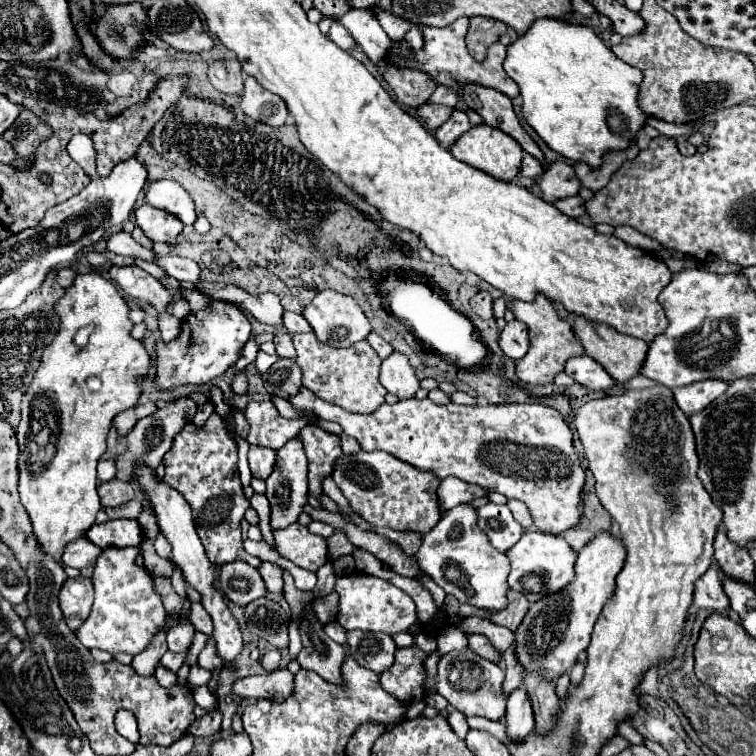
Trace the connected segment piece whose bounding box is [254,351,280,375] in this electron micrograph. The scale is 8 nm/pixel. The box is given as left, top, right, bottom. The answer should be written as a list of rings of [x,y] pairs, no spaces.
[[[258,351],[258,357],[256,357],[256,361],[254,361],[254,367],[256,367],[256,371],[262,375],[262,373],[266,373],[270,367],[272,367],[272,363],[276,363],[280,357],[278,355],[266,355],[264,351]]]

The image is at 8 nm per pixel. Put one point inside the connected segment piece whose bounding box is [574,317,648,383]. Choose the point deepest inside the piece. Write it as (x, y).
(622, 356)

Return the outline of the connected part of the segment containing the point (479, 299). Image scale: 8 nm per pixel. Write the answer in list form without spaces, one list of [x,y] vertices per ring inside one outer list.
[[[486,291],[476,293],[476,295],[470,299],[470,305],[472,305],[472,309],[474,309],[474,313],[476,313],[478,317],[482,317],[482,319],[492,319],[492,317],[494,317],[490,293],[486,293]]]

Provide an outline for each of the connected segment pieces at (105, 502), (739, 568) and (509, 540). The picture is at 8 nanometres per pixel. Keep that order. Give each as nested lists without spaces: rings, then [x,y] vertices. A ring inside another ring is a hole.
[[[112,479],[112,481],[98,485],[98,495],[100,495],[102,507],[116,507],[116,505],[122,505],[122,503],[128,503],[130,499],[134,499],[136,491],[134,491],[132,483]]]
[[[720,529],[714,541],[714,559],[718,561],[724,575],[734,575],[734,579],[742,579],[742,583],[754,585],[754,561],[746,549],[728,541],[726,533]]]
[[[486,503],[478,509],[478,527],[484,531],[498,551],[508,551],[522,537],[522,525],[512,517],[506,505]]]

